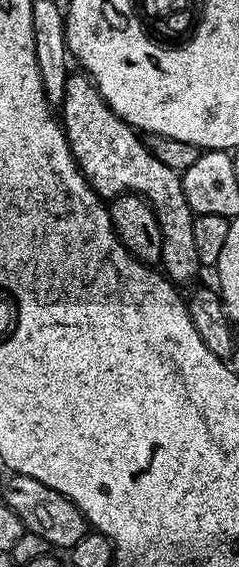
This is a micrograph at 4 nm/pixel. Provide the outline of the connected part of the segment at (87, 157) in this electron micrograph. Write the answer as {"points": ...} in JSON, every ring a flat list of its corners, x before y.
{"points":[[72,73,64,85,64,97,60,104,60,122,63,131,66,132,66,140,72,149,72,157,76,161,78,168,82,170,82,175,90,183,91,189,96,192,104,201,114,199,118,195,138,195,142,199,147,199,160,221,162,230,162,262,161,270,167,279,175,285,182,283,193,284,198,271,202,267,200,256,196,254,196,244,194,243,192,225,194,224,194,211,188,205,188,197,184,197,184,185,181,174,168,165,164,165,157,157,152,157,148,153,143,136,134,128,129,127,120,116,113,111,104,101,104,97,98,92,98,86,85,73]]}

